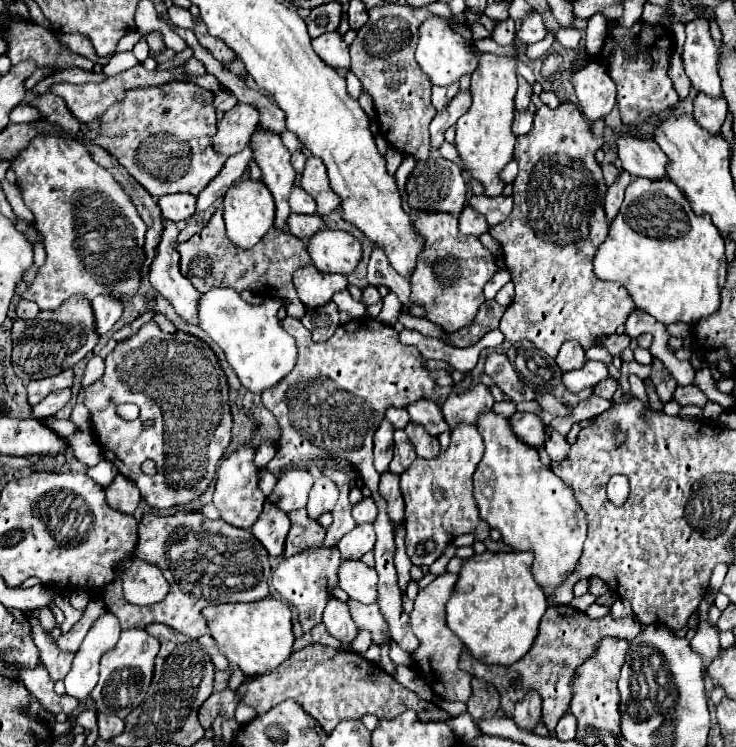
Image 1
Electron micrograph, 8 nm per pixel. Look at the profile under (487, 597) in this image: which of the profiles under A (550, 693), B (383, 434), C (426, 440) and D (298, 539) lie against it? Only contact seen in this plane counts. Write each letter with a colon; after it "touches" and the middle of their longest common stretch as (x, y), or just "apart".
A: touches (518, 659)
B: apart
C: apart
D: apart

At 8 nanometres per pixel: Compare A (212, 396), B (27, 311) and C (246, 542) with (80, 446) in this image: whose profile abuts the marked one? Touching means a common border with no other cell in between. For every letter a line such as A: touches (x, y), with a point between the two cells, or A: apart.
A: touches (97, 443)
B: apart
C: apart

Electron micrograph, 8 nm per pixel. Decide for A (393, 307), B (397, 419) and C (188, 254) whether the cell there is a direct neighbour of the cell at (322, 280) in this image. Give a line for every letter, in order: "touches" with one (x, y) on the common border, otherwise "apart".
A: apart
B: apart
C: touches (295, 288)

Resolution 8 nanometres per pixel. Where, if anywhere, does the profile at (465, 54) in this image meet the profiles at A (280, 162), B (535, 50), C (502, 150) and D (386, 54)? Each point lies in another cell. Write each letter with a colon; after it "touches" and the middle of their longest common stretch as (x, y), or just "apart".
A: apart
B: apart
C: touches (478, 64)
D: touches (416, 47)

